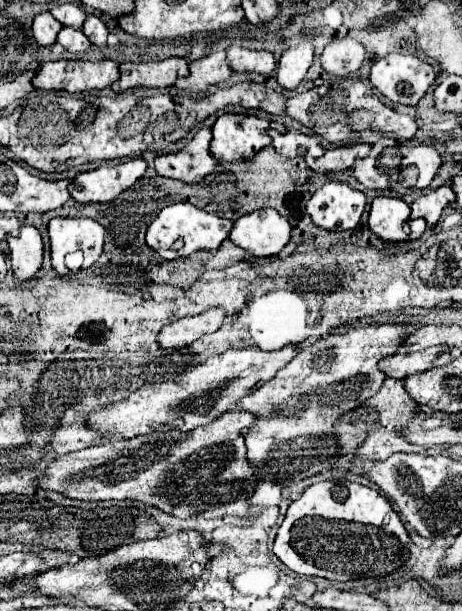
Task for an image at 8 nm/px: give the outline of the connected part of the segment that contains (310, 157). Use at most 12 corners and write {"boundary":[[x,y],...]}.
{"boundary":[[317,142],[305,152],[307,166],[319,172],[351,168],[369,144],[327,148],[317,156]]}

